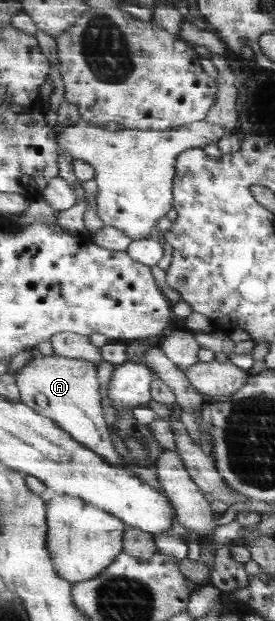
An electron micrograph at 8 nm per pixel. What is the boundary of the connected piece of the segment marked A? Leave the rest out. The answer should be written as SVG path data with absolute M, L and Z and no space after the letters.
M53 353L50 356L34 354L20 368L16 380L21 392L21 402L37 413L56 421L61 429L70 433L77 441L101 455L112 466L121 466L121 455L115 451L113 437L109 433L112 425L105 421L101 403L99 364L82 359L71 359Z

